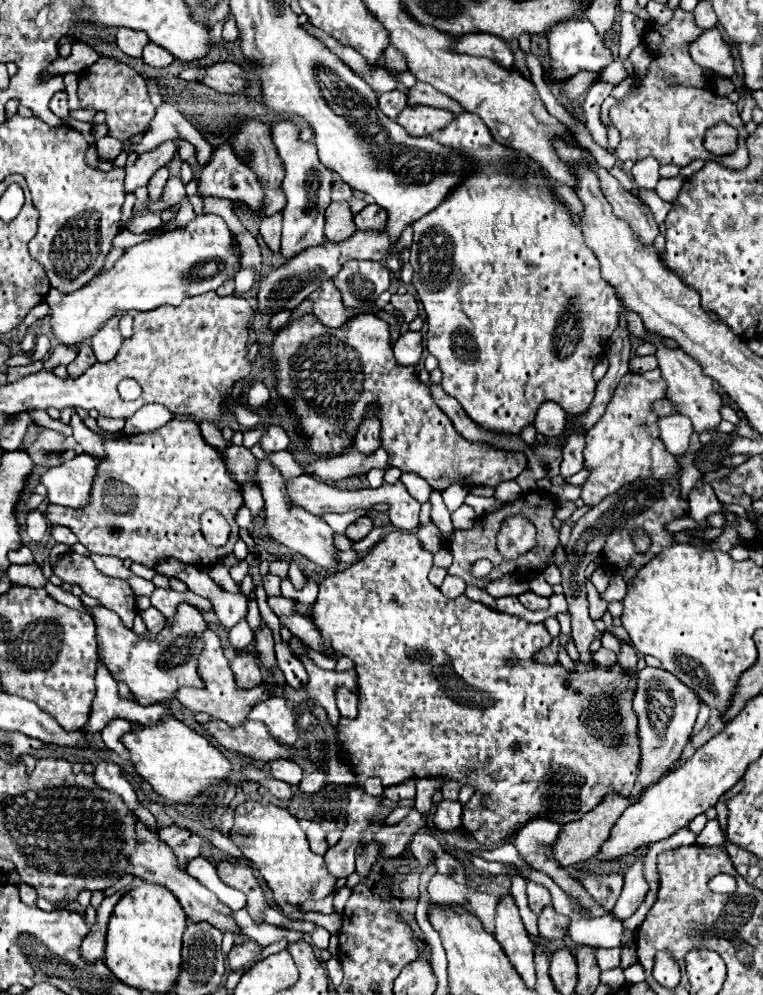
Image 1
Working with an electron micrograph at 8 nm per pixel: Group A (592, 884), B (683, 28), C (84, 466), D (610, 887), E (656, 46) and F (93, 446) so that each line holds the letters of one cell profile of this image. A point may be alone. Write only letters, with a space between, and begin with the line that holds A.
A D
B E
C
F

